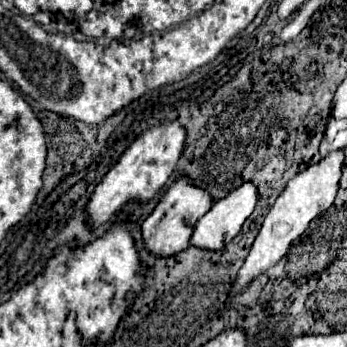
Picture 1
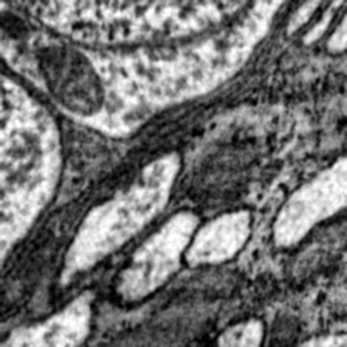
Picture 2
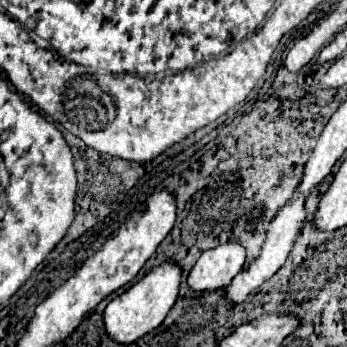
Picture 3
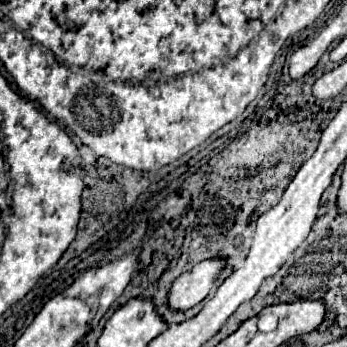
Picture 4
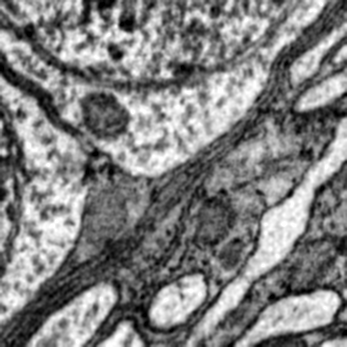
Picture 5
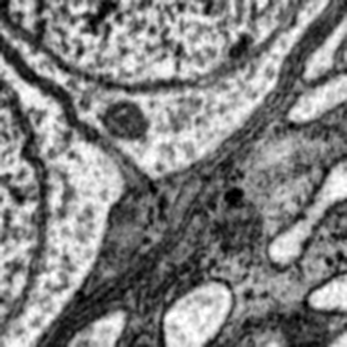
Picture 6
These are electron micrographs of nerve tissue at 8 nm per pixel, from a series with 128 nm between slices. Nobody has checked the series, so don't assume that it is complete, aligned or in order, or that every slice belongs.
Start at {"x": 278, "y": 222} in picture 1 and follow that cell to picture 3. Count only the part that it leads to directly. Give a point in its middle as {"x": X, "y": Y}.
{"x": 338, "y": 207}

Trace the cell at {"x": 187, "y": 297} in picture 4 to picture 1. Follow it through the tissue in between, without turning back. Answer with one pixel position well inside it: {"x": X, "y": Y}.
{"x": 224, "y": 223}

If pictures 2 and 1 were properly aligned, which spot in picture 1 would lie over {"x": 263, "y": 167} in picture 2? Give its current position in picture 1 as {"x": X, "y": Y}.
{"x": 252, "y": 162}

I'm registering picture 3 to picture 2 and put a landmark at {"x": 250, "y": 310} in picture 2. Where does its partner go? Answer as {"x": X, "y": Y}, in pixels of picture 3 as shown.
{"x": 254, "y": 326}

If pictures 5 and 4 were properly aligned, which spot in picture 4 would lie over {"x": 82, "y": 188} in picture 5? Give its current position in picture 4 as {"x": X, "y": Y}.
{"x": 82, "y": 188}

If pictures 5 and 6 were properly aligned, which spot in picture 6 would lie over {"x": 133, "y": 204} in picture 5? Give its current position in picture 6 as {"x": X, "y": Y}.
{"x": 151, "y": 205}

